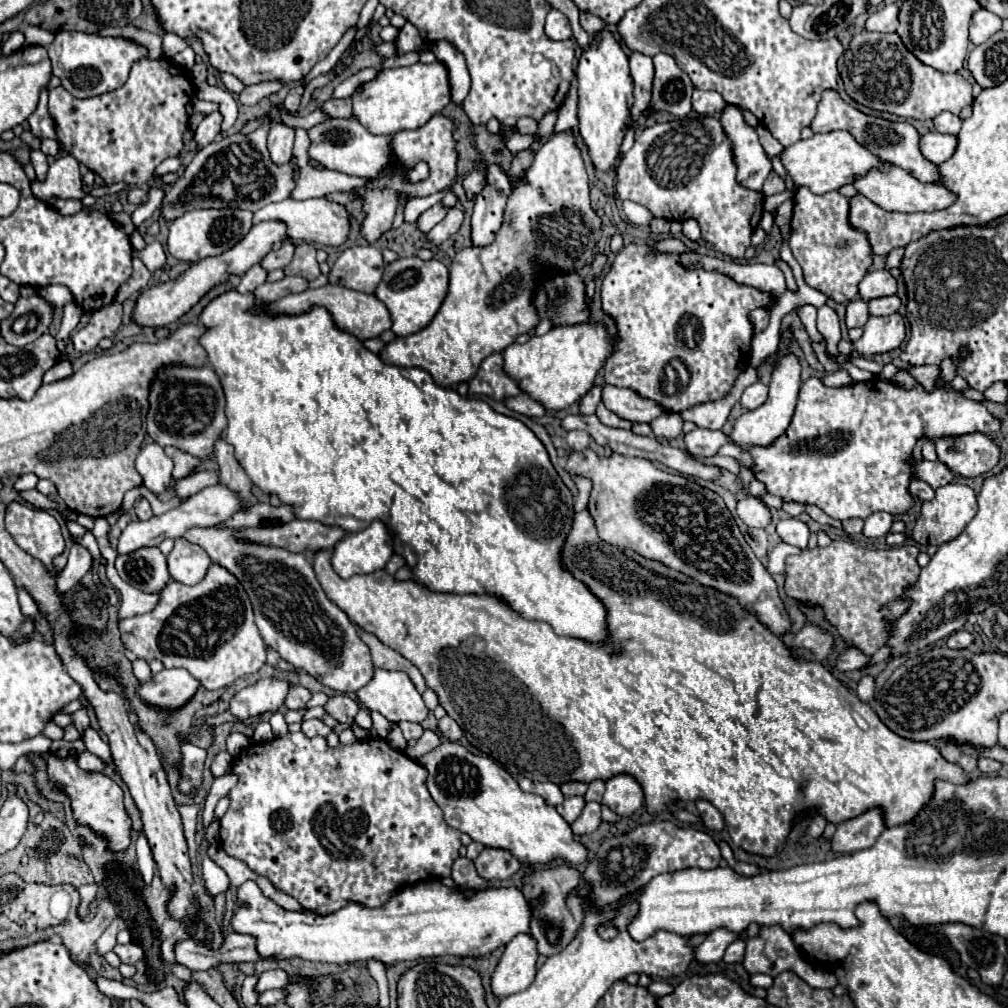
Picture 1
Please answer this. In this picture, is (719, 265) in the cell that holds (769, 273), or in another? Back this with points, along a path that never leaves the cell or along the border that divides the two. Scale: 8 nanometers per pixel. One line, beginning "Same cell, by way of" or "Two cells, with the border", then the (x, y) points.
Same cell, by way of (744, 270)

